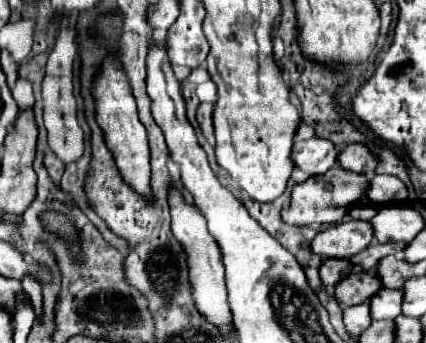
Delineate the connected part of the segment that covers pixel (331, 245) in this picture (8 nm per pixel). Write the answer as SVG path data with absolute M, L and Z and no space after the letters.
M347 221L321 231L313 243L313 253L325 257L349 259L355 253L367 249L373 241L373 227L369 221Z

